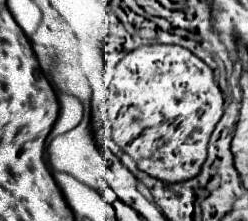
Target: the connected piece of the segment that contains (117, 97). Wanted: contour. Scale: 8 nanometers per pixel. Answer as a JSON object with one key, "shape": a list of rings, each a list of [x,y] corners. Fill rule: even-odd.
{"shape":[[[141,45],[127,53],[115,67],[111,81],[111,97],[107,101],[107,117],[113,125],[113,141],[137,161],[147,175],[179,183],[195,177],[207,157],[209,137],[223,115],[223,95],[213,79],[213,69],[189,49],[179,45]]]}

